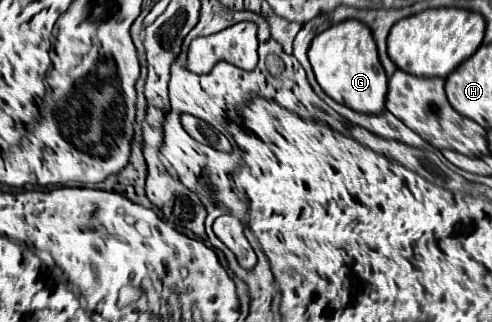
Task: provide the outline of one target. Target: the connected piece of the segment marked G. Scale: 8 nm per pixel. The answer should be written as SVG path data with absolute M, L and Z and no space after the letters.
M343 21L319 33L309 47L309 61L321 89L359 113L381 113L385 109L387 75L379 63L371 31L359 21Z

